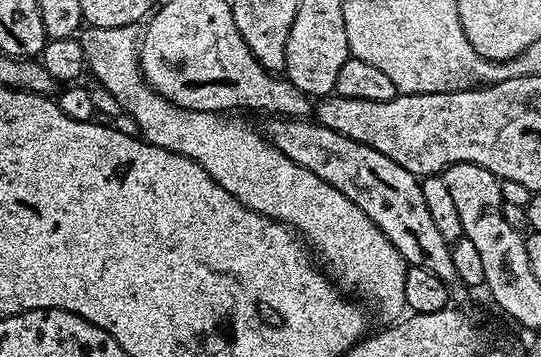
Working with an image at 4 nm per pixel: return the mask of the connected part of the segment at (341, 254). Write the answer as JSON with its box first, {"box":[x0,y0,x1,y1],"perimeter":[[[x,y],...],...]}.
{"box":[77,25,409,322],"perimeter":[[[136,25],[109,26],[108,28],[87,26],[78,33],[77,38],[81,42],[81,50],[85,50],[87,68],[95,75],[94,83],[104,87],[116,99],[118,107],[124,113],[132,116],[139,127],[138,135],[142,139],[146,140],[148,144],[161,146],[165,150],[176,152],[197,162],[211,175],[213,182],[217,182],[226,192],[233,194],[246,208],[260,212],[269,220],[277,220],[281,224],[291,226],[294,225],[294,220],[302,218],[303,212],[307,212],[307,220],[311,223],[309,244],[317,256],[317,251],[319,251],[318,259],[321,264],[321,259],[323,259],[322,267],[325,269],[326,275],[344,293],[356,292],[357,295],[372,300],[383,322],[395,322],[404,315],[407,308],[405,278],[409,265],[401,258],[399,251],[385,239],[382,230],[362,210],[353,206],[353,202],[349,202],[349,198],[345,198],[345,194],[341,194],[309,170],[305,170],[294,164],[289,158],[285,158],[285,154],[273,147],[262,131],[254,132],[245,121],[235,117],[238,115],[188,110],[188,108],[170,104],[165,97],[157,94],[157,90],[148,86],[147,79],[143,76],[139,65],[141,32]]]}

